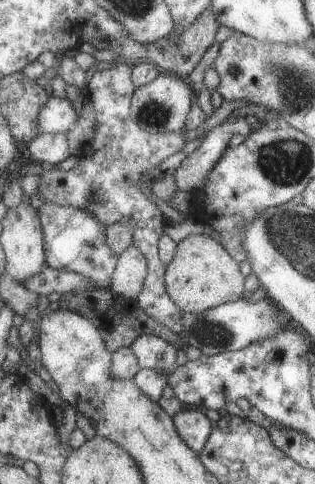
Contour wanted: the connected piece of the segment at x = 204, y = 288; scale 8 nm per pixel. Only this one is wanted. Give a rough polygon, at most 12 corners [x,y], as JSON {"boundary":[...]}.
{"boundary":[[191,234],[165,267],[166,294],[195,313],[241,298],[220,243]]}

